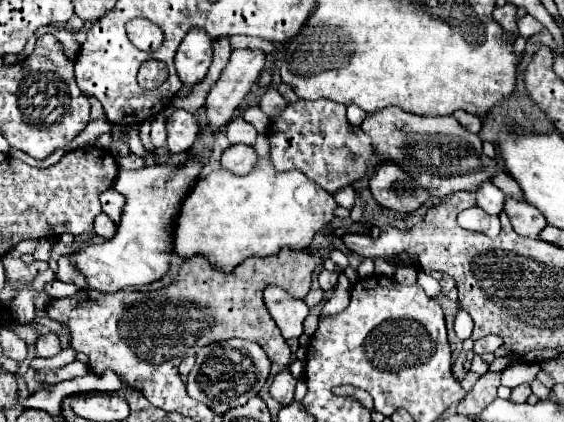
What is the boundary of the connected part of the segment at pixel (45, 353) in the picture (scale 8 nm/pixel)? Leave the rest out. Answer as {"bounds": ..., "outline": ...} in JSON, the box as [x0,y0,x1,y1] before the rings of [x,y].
{"bounds":[35,334,61,358],"outline":[[[41,334],[35,342],[35,356],[41,356],[41,358],[51,358],[55,354],[61,352],[61,344],[59,344],[59,338],[57,334]]]}

